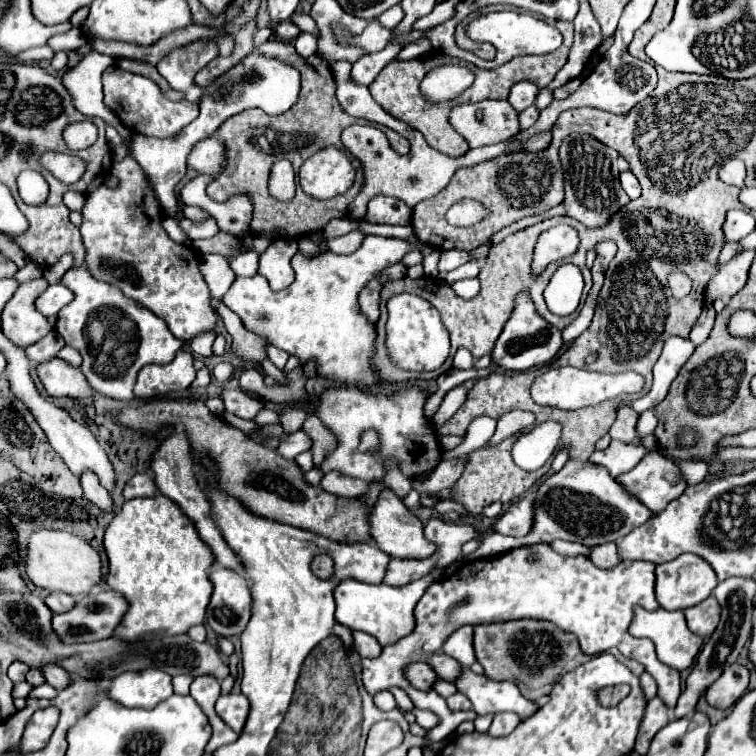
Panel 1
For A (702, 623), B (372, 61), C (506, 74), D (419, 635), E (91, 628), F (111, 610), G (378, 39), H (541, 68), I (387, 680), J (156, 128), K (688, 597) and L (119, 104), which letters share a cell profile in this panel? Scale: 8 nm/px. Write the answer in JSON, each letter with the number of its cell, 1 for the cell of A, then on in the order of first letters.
{"A":1,"B":2,"C":3,"D":4,"E":5,"F":5,"G":6,"H":3,"I":4,"J":7,"K":8,"L":7}

